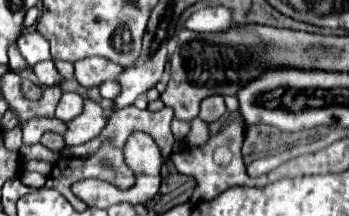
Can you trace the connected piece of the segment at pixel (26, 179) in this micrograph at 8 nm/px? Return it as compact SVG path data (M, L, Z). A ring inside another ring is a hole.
M25 170L25 172L21 174L21 182L23 182L25 186L29 186L29 188L43 188L45 180L47 180L47 176L45 176L45 174L39 174L39 172L29 172L29 170Z

